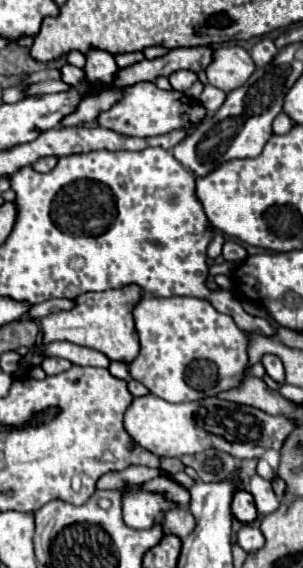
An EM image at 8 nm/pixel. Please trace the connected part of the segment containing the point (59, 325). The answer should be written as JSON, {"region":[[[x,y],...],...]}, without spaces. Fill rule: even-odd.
{"region":[[[128,285],[124,289],[108,289],[100,293],[84,293],[76,299],[72,311],[52,313],[40,321],[44,329],[44,343],[52,341],[70,341],[104,353],[110,361],[132,363],[140,353],[138,333],[132,319],[132,307],[140,301],[142,289],[138,285]]]}

